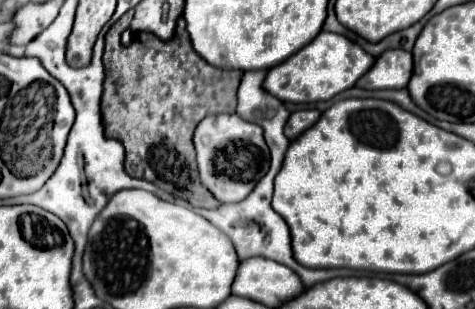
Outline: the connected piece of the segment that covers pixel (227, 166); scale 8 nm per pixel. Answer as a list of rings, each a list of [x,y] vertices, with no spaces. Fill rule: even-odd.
[[[210,115],[202,119],[194,133],[196,161],[202,185],[220,203],[238,203],[250,195],[256,183],[268,173],[270,151],[262,127],[234,115]]]

